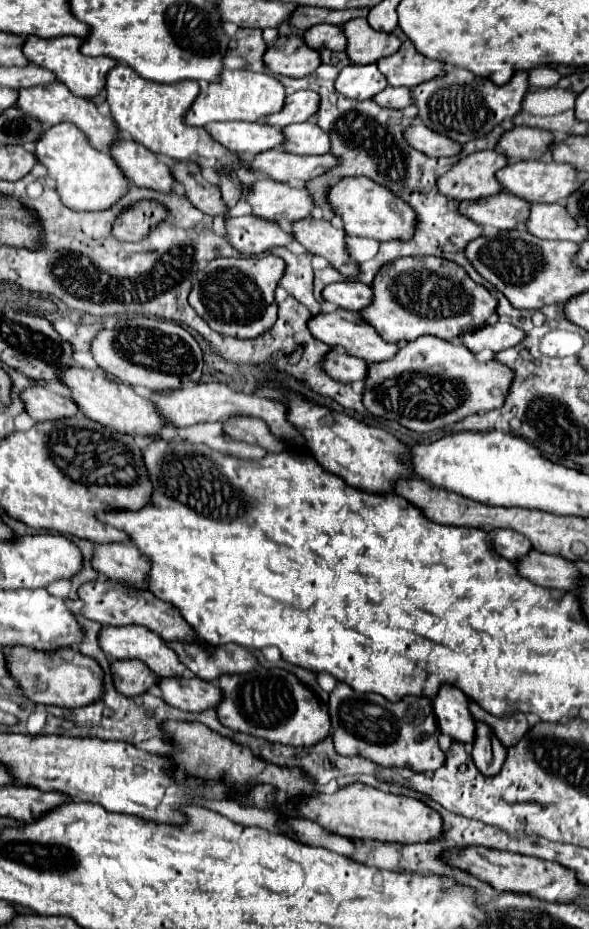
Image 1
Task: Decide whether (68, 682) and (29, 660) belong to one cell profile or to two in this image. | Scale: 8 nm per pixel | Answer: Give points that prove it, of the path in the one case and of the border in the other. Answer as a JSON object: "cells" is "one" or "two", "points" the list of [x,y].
{"cells":"one","points":[[48,675]]}

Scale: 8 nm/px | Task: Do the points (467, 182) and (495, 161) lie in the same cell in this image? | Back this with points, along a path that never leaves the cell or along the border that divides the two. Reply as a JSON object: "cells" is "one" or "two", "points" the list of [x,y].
{"cells":"one","points":[[478,169]]}

